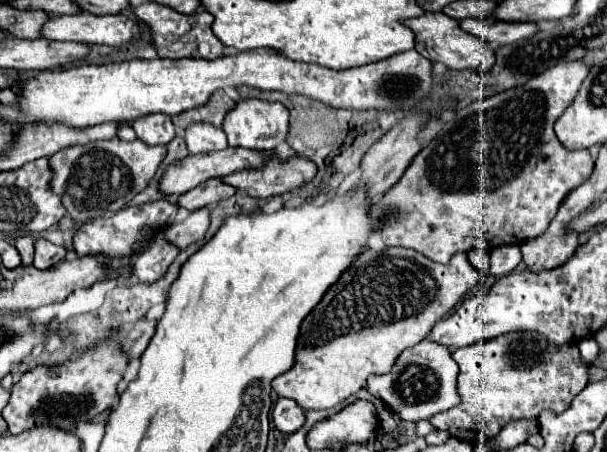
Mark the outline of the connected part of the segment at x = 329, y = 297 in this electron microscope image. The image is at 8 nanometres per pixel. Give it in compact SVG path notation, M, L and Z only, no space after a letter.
M390 247L384 253L366 249L338 279L338 283L328 289L316 309L304 319L296 347L296 363L290 371L278 375L272 381L274 393L278 397L296 401L304 411L340 405L346 397L354 395L366 385L368 375L390 371L398 355L404 349L420 343L430 333L434 323L448 315L450 309L478 285L478 281L480 273L470 263L466 253L456 253L450 263L440 265L424 255L418 255L414 249Z

